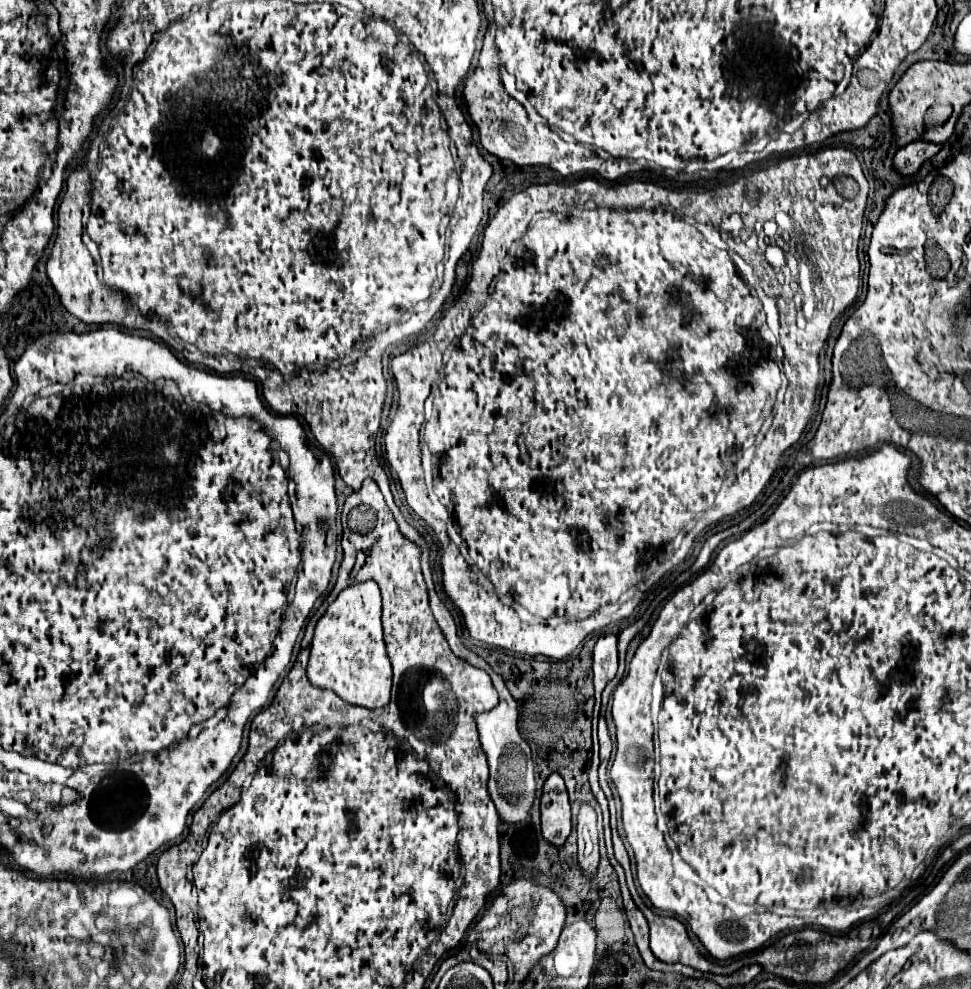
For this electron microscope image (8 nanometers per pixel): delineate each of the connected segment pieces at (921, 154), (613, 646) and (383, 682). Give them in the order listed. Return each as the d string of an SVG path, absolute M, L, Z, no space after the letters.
M913 141L905 147L901 147L897 153L895 153L895 169L903 175L913 175L923 161L931 159L933 155L937 155L937 151L941 149L943 145L941 143L929 143L929 141Z
M617 635L599 637L593 651L595 673L595 699L601 701L601 691L617 673Z
M373 581L355 583L339 593L315 627L307 677L313 685L331 689L345 701L367 709L385 707L391 699L391 661L383 641L381 593Z

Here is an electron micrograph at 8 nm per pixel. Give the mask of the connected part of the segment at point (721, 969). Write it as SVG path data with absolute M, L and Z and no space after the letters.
M633 879L627 881L629 883L629 891L633 895L635 905L643 911L643 915L649 921L649 929L651 929L651 951L657 959L665 961L665 963L683 963L689 965L693 969L699 969L703 973L729 973L731 967L729 965L717 965L713 961L709 961L707 957L703 957L697 947L693 945L693 941L687 935L687 929L681 921L673 919L673 917L661 917L655 915L645 903L643 899L637 895Z

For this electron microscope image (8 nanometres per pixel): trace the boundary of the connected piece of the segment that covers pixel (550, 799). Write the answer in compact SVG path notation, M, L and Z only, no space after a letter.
M551 773L543 785L541 829L543 837L555 847L561 847L571 833L571 807L565 781L559 773Z

